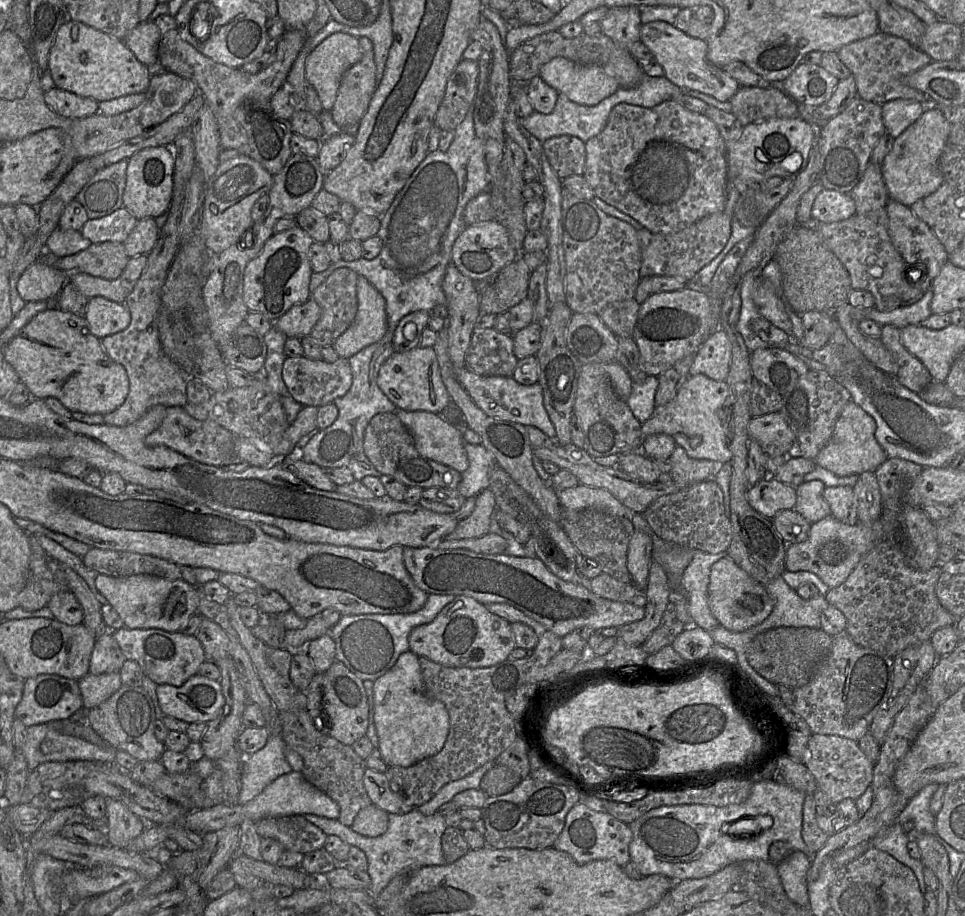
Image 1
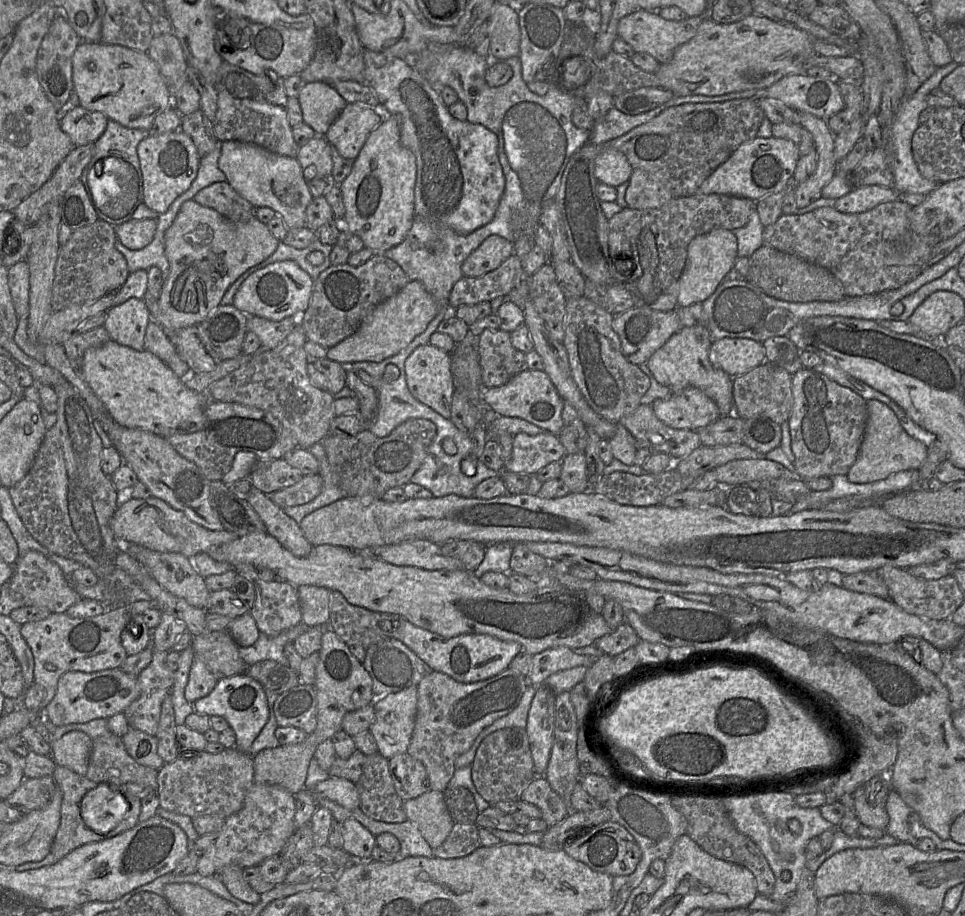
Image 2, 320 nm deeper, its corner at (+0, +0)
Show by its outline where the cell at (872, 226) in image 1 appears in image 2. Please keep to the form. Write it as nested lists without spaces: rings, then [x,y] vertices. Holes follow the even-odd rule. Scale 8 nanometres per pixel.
[[[901,200],[886,202],[862,213],[845,214],[821,207],[803,214],[784,215],[766,227],[763,242],[778,251],[797,256],[829,270],[842,284],[845,297],[861,297],[898,289],[917,278],[934,246],[926,244],[910,227],[911,206]]]

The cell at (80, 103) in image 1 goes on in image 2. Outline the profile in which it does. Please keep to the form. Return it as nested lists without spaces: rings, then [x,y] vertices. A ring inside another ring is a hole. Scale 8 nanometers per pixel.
[[[78,105],[60,116],[62,130],[74,146],[94,144],[106,129],[108,118],[101,112]]]

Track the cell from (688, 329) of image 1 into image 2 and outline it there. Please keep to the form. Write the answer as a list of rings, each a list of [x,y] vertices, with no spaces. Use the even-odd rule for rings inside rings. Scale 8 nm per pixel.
[[[636,306],[614,315],[612,328],[619,337],[623,355],[629,362],[639,366],[642,363],[647,363],[649,358],[682,326],[676,309],[659,311],[646,306]]]

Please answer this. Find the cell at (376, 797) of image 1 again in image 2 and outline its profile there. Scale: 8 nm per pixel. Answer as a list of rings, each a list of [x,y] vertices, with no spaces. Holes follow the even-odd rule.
[[[407,752],[389,759],[389,770],[397,794],[404,801],[429,791],[425,766]]]

